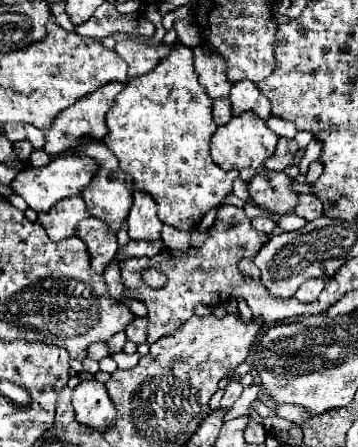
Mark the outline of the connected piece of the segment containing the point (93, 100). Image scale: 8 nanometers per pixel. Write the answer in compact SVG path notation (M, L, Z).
M111 81L109 85L103 85L101 89L97 89L97 93L89 93L89 97L83 97L81 101L77 101L77 105L65 109L65 113L61 113L61 117L57 117L55 125L45 133L47 145L45 145L45 153L49 155L59 155L63 151L69 151L71 147L75 147L79 143L79 139L83 137L91 137L95 141L101 141L107 133L107 123L105 123L105 115L107 111L115 105L115 97L121 93L121 89L125 87L125 81Z

